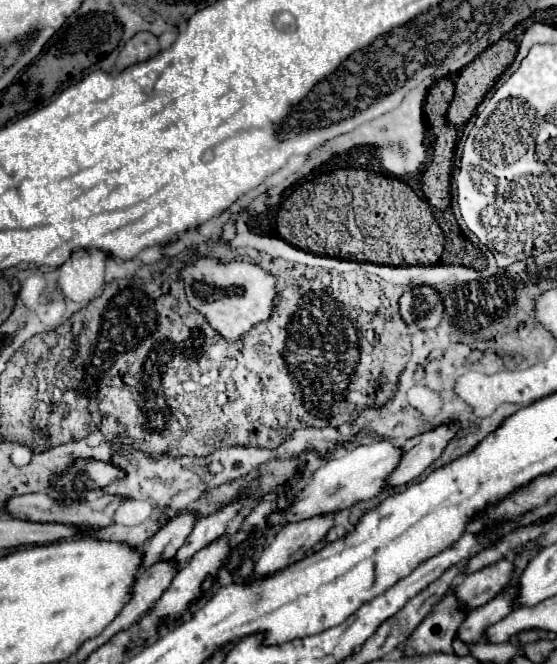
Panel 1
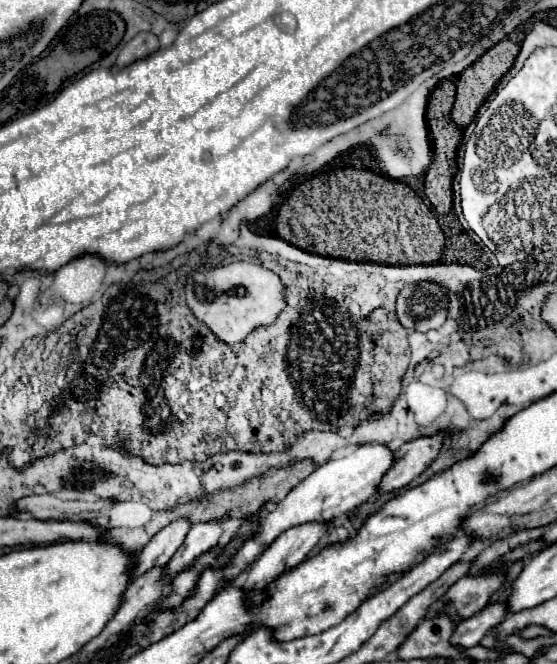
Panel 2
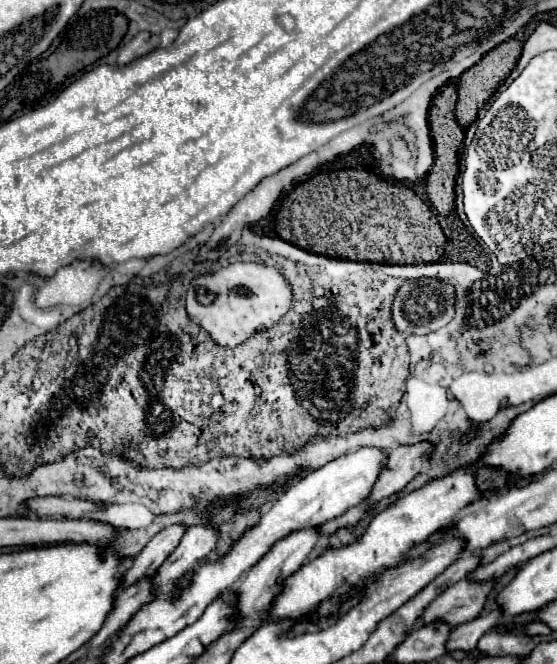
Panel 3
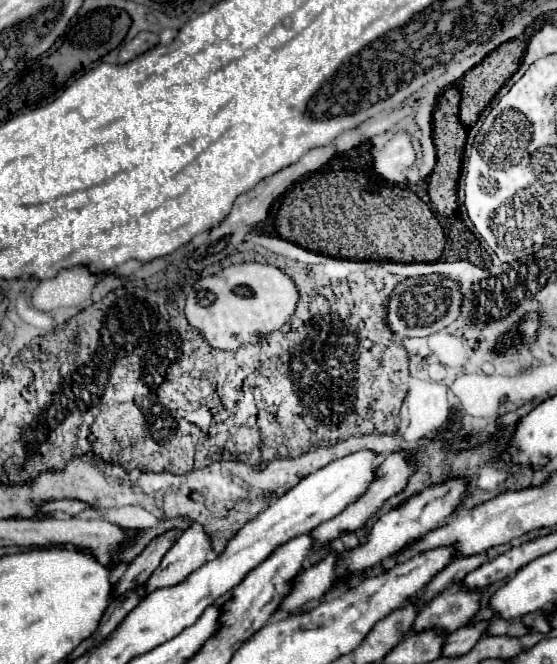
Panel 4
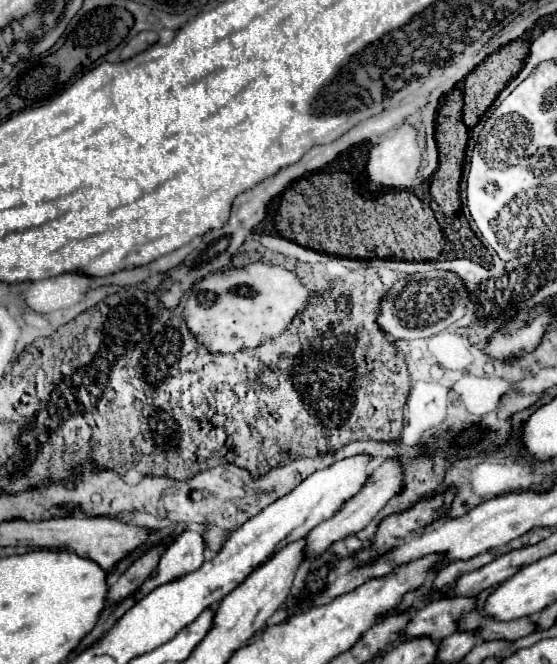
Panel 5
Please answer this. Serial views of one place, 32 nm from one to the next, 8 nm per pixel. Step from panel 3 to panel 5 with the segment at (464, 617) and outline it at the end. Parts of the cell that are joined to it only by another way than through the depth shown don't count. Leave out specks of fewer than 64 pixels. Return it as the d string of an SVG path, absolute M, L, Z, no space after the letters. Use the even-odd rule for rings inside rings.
M444 598L428 604L420 612L412 612L404 630L400 630L400 640L430 638L432 642L444 640L456 632L456 620L474 610L474 598Z

